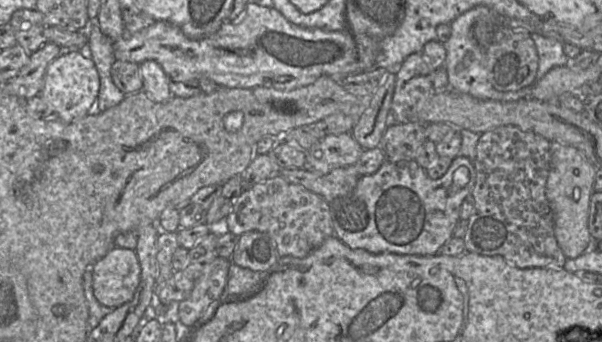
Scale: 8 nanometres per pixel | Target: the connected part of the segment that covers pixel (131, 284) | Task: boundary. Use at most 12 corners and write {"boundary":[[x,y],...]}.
{"boundary":[[113,247],[90,270],[109,308],[132,300],[141,267],[135,250]]}

